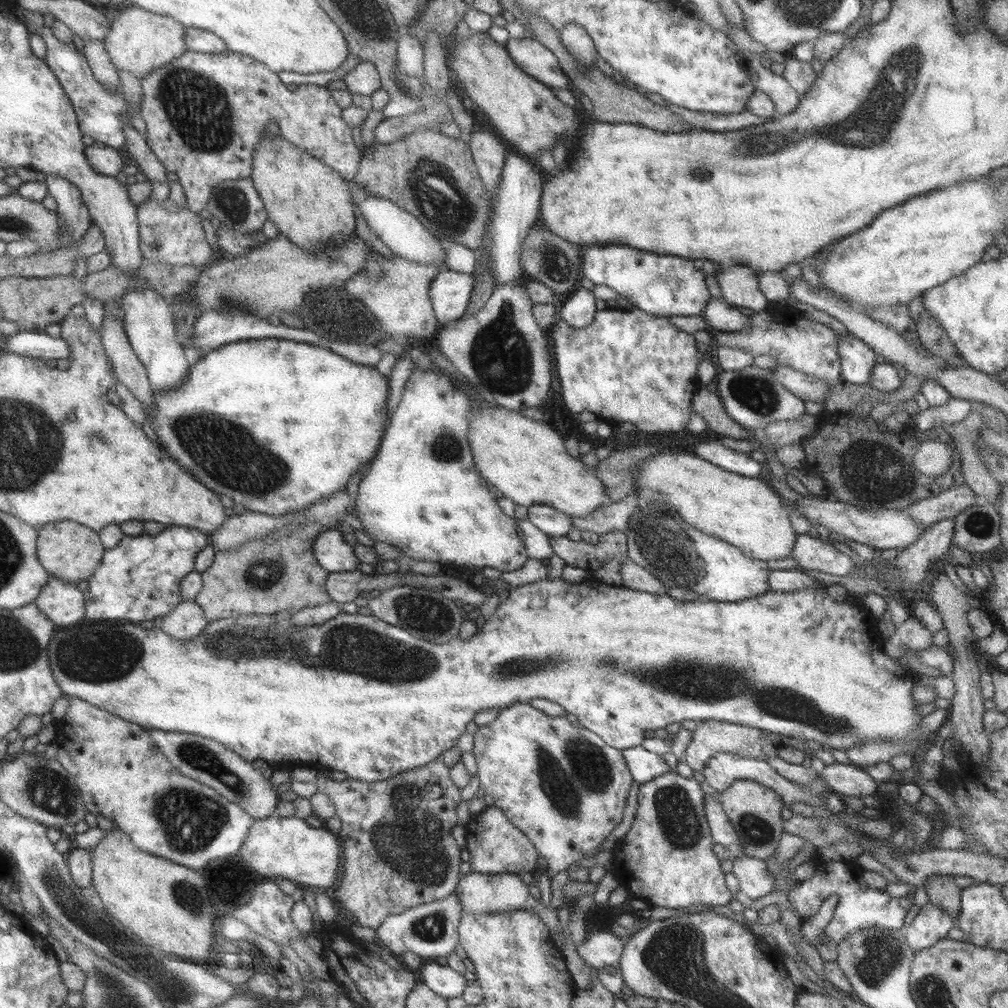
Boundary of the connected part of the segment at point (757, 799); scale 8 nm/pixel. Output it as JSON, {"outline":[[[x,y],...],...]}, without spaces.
{"outline":[[[736,780],[717,795],[724,813],[738,838],[738,846],[745,856],[765,860],[774,854],[775,847],[782,833],[781,808],[784,803],[767,786],[752,780]]]}

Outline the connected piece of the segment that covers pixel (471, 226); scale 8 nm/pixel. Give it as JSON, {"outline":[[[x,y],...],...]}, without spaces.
{"outline":[[[418,128],[390,143],[379,144],[373,141],[362,147],[360,164],[352,182],[362,188],[365,194],[389,200],[401,207],[401,210],[412,214],[440,240],[452,240],[472,251],[482,242],[484,224],[488,222],[490,198],[477,174],[468,144],[460,137],[449,138],[437,129]]]}

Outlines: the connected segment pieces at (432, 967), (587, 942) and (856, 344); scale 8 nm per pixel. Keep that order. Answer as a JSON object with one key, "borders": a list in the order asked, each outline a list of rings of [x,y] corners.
{"borders":[[[[436,961],[420,965],[416,973],[419,982],[445,1000],[461,995],[467,984],[462,974]]],[[[594,931],[587,935],[588,937],[576,946],[576,953],[584,963],[597,969],[602,969],[603,966],[617,968],[624,939],[619,939],[611,932],[602,931]]],[[[851,333],[837,335],[837,354],[840,358],[841,380],[851,384],[868,383],[874,365],[874,352]]]]}

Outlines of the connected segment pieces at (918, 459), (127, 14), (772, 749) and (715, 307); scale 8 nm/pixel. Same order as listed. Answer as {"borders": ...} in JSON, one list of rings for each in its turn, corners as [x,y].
{"borders":[[[[923,440],[913,455],[915,468],[928,477],[937,477],[951,466],[953,457],[948,445],[939,441]]],[[[131,5],[131,8],[119,10],[110,24],[111,28],[101,42],[105,53],[109,55],[111,65],[116,71],[125,71],[139,80],[161,68],[162,65],[179,58],[185,52],[185,41],[183,41],[185,27],[170,16],[153,14]]],[[[709,719],[698,722],[696,728],[691,731],[691,738],[685,747],[682,760],[692,770],[702,771],[709,758],[719,752],[730,752],[743,758],[764,761],[773,756],[777,757],[777,747],[771,743],[765,731],[750,726]]],[[[709,297],[701,316],[708,331],[731,332],[743,328],[748,323],[746,311],[731,307],[715,297]]]]}

